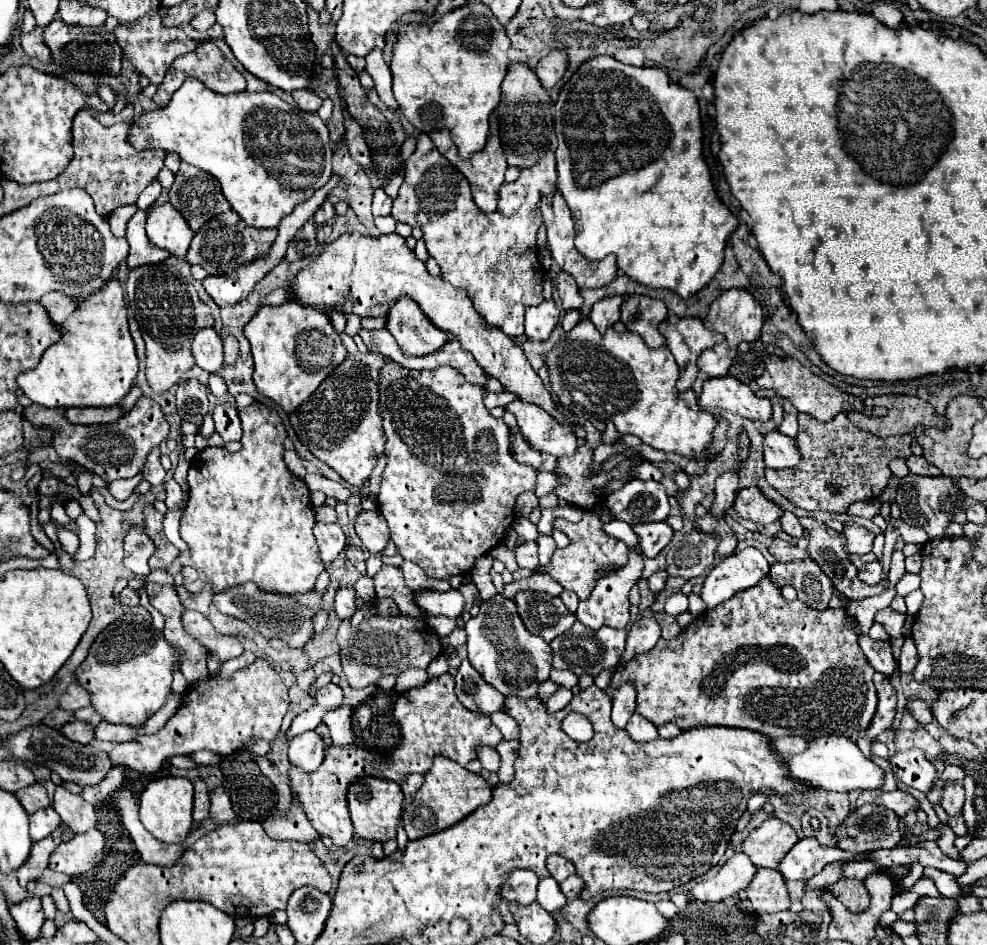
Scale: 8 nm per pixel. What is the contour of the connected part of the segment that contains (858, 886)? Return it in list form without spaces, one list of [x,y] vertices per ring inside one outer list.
[[[840,879],[838,883],[830,885],[830,891],[846,905],[850,913],[864,913],[870,905],[868,889],[858,879]]]

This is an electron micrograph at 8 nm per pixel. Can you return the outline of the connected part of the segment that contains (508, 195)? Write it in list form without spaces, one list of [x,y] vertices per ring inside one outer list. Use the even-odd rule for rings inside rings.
[[[426,133],[418,135],[416,151],[406,161],[406,173],[404,183],[400,185],[398,197],[392,203],[392,217],[400,223],[408,223],[410,227],[422,229],[426,249],[430,257],[436,259],[442,271],[442,279],[448,281],[452,287],[466,289],[468,295],[476,301],[478,313],[504,333],[512,337],[524,335],[524,311],[530,305],[540,305],[544,301],[542,297],[542,267],[538,263],[538,247],[536,247],[536,231],[542,225],[542,217],[538,213],[538,201],[546,197],[546,201],[552,199],[556,193],[556,161],[554,153],[544,155],[534,167],[522,169],[520,177],[512,183],[504,183],[500,187],[498,195],[498,209],[494,213],[482,213],[472,195],[470,185],[466,177],[450,165],[444,155],[438,153],[438,149],[432,145],[432,139]]]

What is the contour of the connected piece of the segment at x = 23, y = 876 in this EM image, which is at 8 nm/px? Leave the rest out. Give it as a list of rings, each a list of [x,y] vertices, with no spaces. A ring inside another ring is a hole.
[[[62,823],[62,825],[56,829],[56,833],[52,833],[50,837],[42,839],[42,841],[36,841],[36,843],[32,845],[32,851],[30,851],[28,861],[16,871],[16,877],[18,877],[18,881],[20,881],[20,887],[26,887],[30,881],[36,881],[36,879],[42,875],[42,871],[48,867],[48,859],[50,859],[52,851],[58,847],[60,835],[62,835],[64,831],[68,831],[68,827]]]

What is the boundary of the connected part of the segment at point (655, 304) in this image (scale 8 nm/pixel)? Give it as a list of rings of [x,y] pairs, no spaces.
[[[630,295],[620,307],[620,321],[628,331],[638,333],[648,347],[662,347],[664,337],[658,333],[658,323],[666,319],[666,305],[660,299]]]

